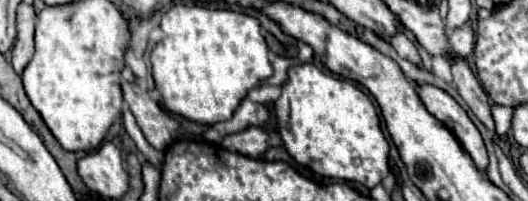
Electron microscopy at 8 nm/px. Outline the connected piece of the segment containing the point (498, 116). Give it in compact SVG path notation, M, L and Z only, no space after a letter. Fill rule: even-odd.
M492 106L492 116L496 120L496 134L502 138L510 130L510 120L512 120L512 108L510 106Z

